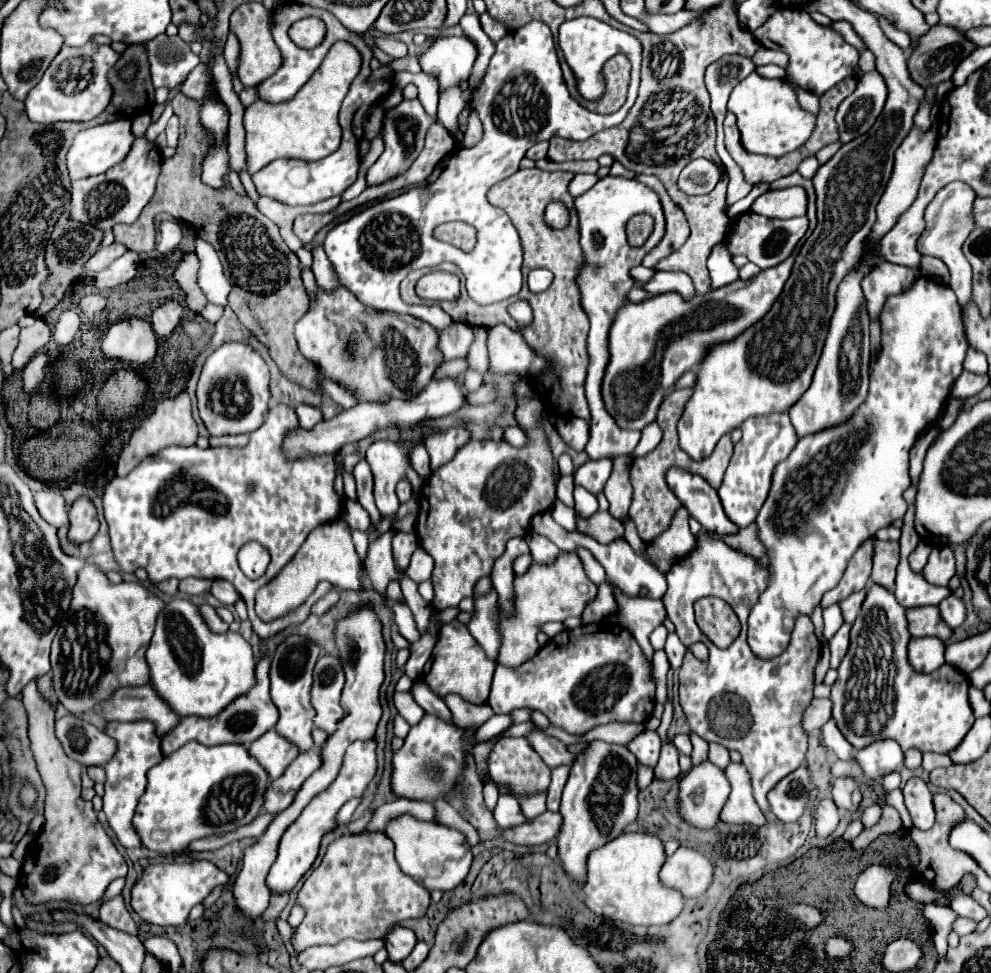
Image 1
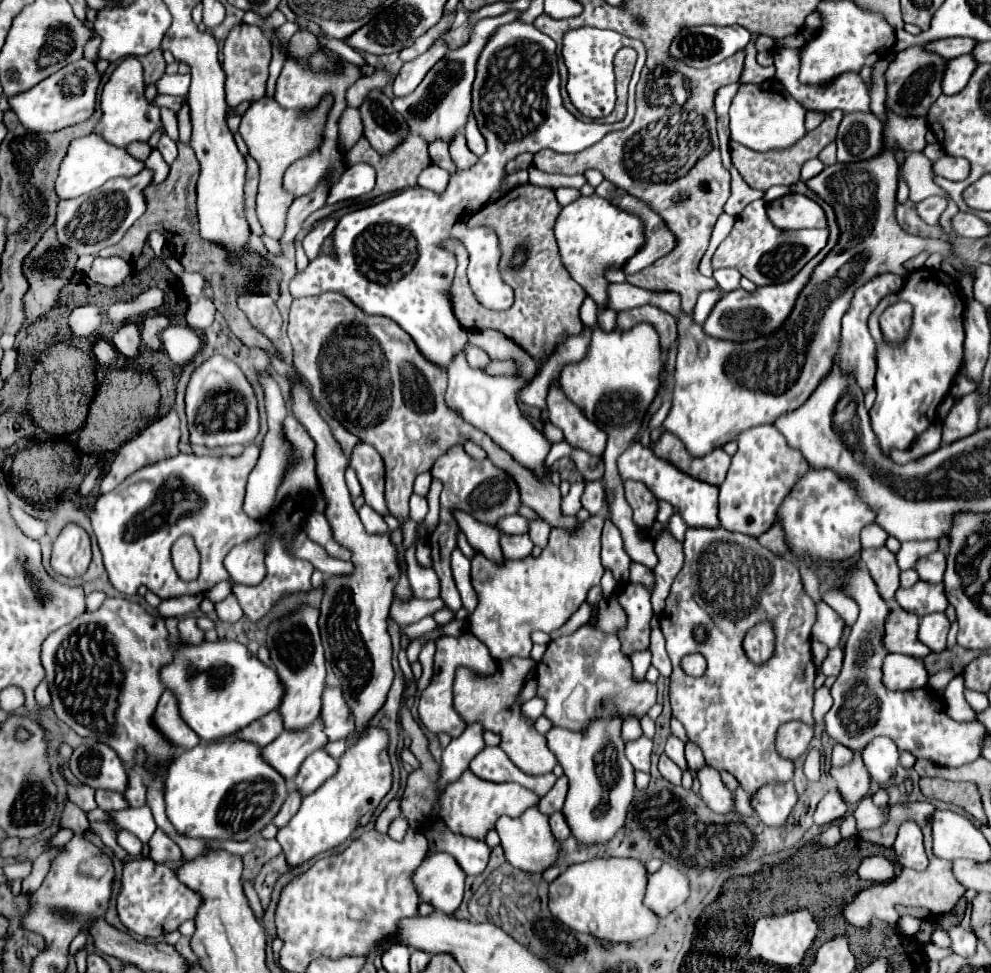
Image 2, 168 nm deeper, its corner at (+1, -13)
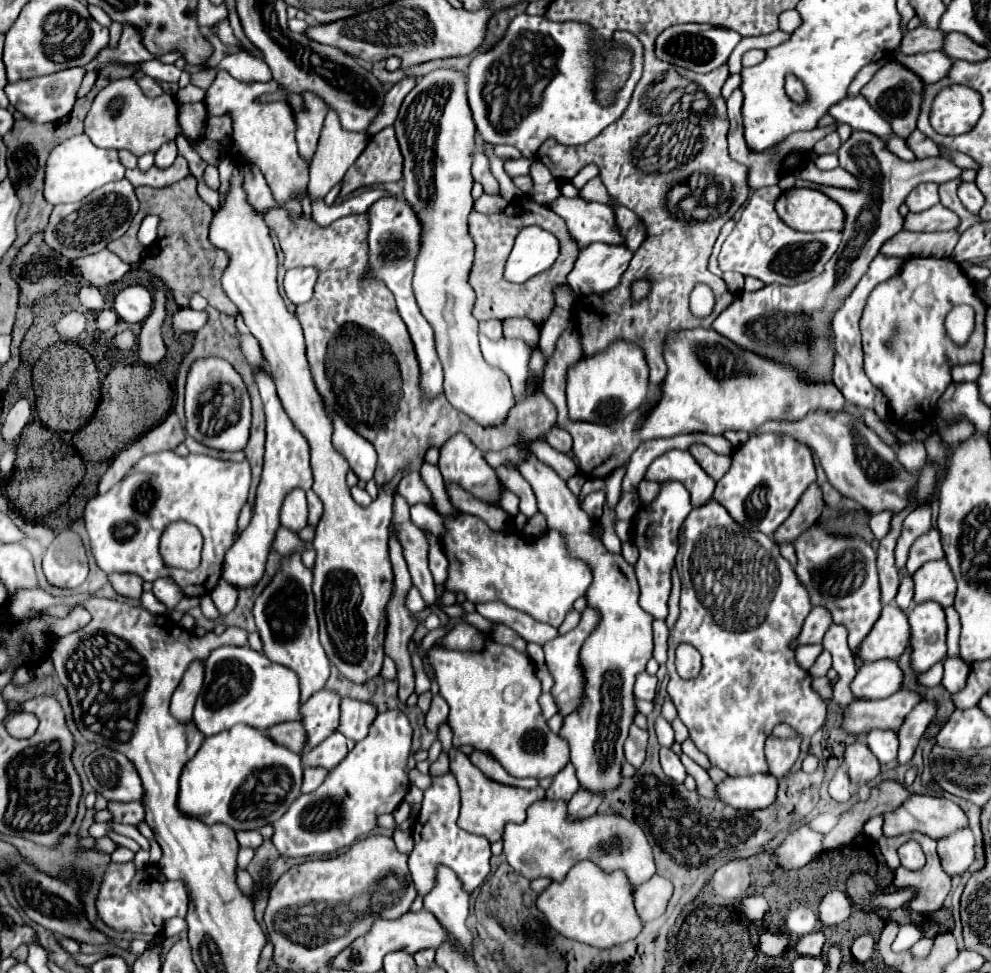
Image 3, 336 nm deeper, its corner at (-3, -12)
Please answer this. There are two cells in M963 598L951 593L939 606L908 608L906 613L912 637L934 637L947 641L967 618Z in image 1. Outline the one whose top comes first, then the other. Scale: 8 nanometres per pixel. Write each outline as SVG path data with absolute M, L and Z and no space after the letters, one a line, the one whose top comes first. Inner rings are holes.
M954 593L944 598L938 607L943 621L950 628L960 627L967 618L967 608L965 608L963 598L958 598Z
M937 606L908 608L906 613L912 637L934 637L947 641L954 634L954 628L943 621Z

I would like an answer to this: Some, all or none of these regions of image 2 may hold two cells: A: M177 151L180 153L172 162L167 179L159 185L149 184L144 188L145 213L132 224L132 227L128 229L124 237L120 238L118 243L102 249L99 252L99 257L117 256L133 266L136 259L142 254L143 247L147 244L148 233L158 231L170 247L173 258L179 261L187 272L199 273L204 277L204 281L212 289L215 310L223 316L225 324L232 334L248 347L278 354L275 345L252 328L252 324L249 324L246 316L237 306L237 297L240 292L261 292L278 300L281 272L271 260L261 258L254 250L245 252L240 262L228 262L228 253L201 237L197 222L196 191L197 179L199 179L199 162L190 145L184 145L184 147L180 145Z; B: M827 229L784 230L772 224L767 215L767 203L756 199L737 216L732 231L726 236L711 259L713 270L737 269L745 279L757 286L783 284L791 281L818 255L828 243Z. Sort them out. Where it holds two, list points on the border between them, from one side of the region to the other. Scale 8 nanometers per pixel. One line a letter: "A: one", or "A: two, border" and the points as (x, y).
A: one
B: one

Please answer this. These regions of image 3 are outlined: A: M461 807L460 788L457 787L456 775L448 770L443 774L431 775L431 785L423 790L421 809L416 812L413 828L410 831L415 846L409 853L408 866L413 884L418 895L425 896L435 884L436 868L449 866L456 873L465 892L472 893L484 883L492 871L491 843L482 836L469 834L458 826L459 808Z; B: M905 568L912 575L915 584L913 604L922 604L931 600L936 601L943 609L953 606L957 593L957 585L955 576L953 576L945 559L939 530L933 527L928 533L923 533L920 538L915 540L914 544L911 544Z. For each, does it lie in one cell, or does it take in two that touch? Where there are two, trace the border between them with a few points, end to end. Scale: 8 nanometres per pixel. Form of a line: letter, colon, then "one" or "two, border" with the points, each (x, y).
A: one
B: two, border (944, 559), (935, 559), (924, 563), (913, 575)

